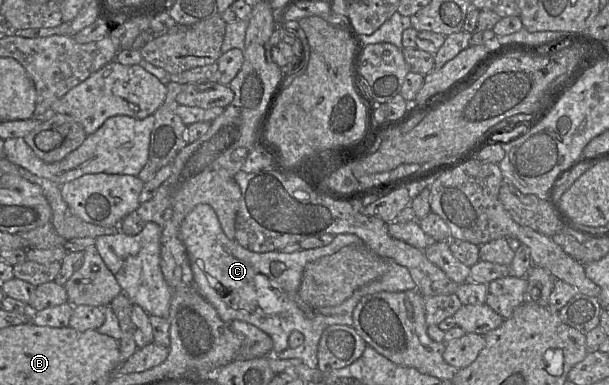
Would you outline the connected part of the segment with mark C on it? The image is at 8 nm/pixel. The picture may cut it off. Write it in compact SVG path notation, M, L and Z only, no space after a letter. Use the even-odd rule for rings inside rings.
M199 204L182 221L180 237L190 261L194 285L199 294L215 308L220 319L226 324L233 320L239 320L256 326L271 337L273 352L277 355L277 358L299 359L312 369L317 368L318 365L318 344L323 331L332 325L353 326L353 310L363 297L381 291L403 292L416 289L416 284L406 267L390 258L384 258L386 260L386 273L357 289L341 304L333 307L313 307L303 302L298 297L298 290L306 265L321 257L331 255L346 246L365 247L363 241L354 234L335 235L334 240L329 245L314 249L302 249L292 253L282 251L257 253L242 247L236 240L229 239L223 232L214 209L208 204ZM293 331L299 331L304 336L304 342L296 348L290 348L288 344L289 336Z

